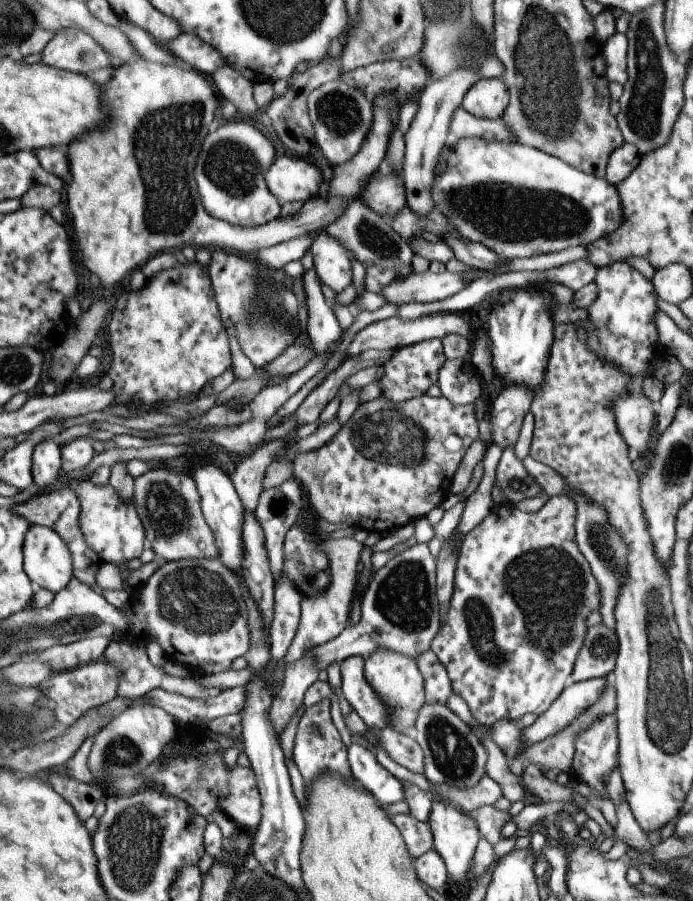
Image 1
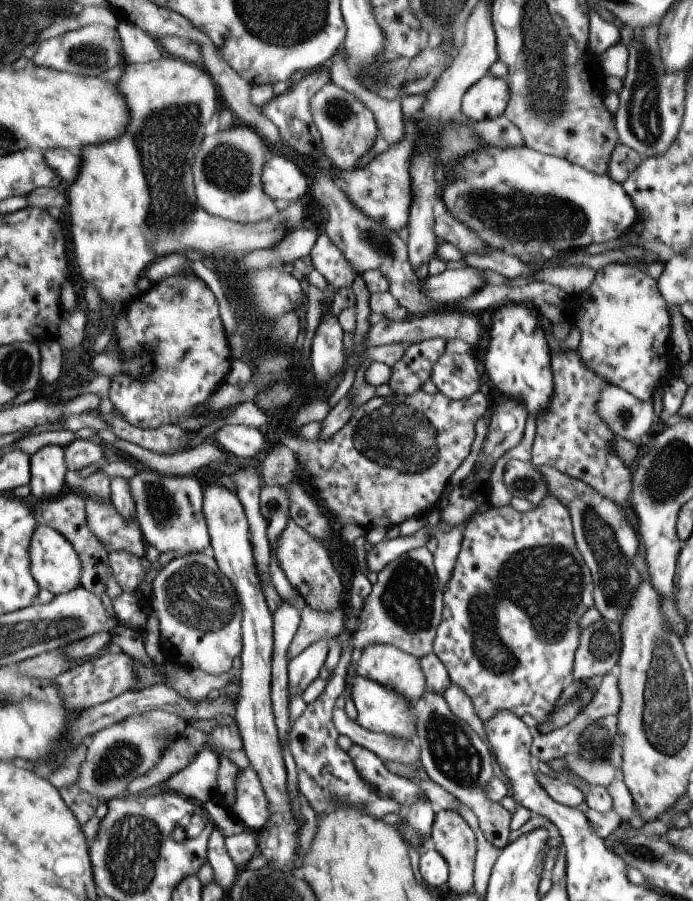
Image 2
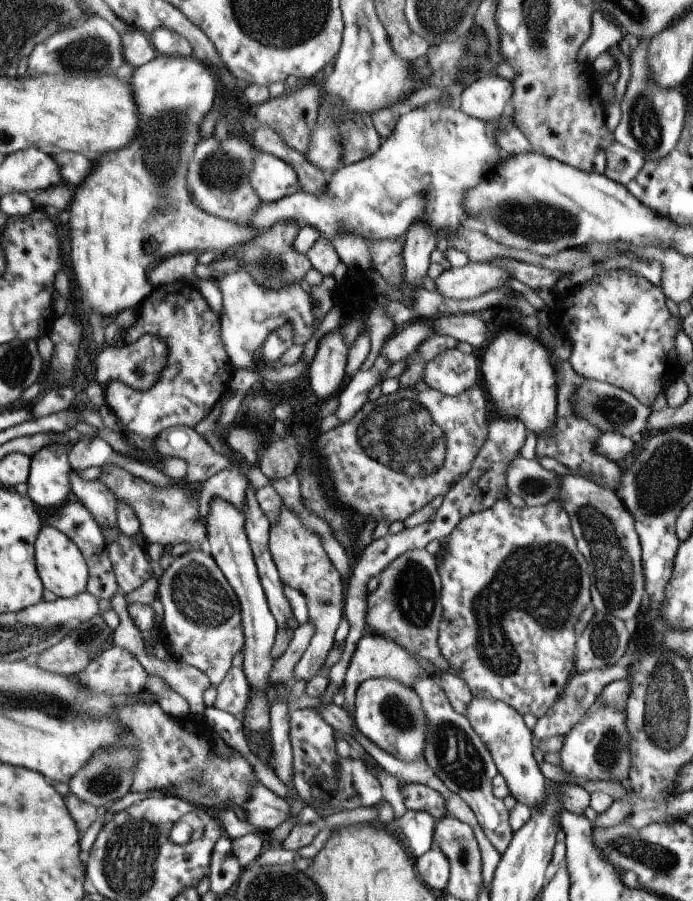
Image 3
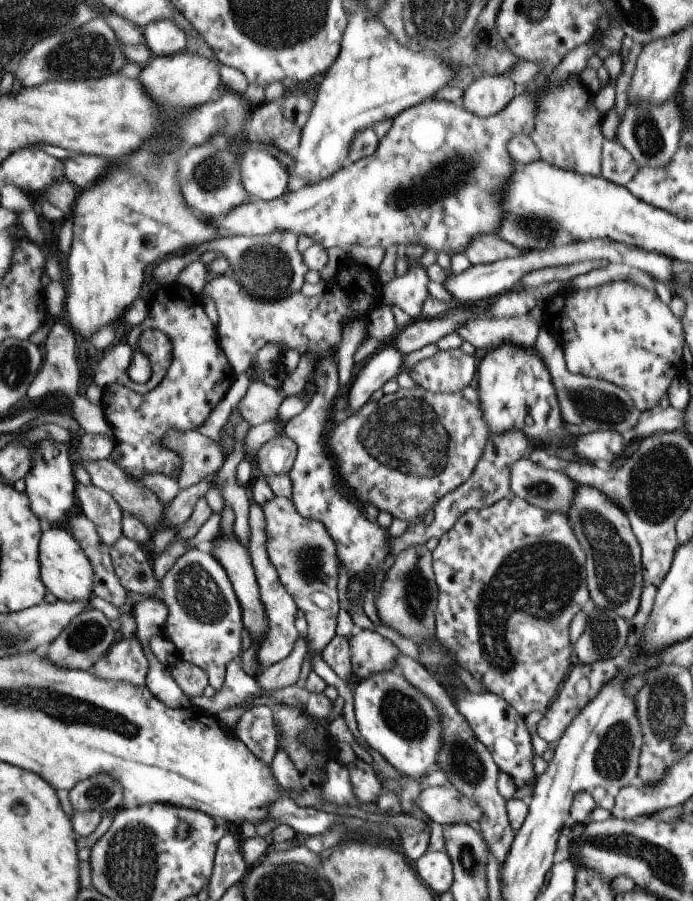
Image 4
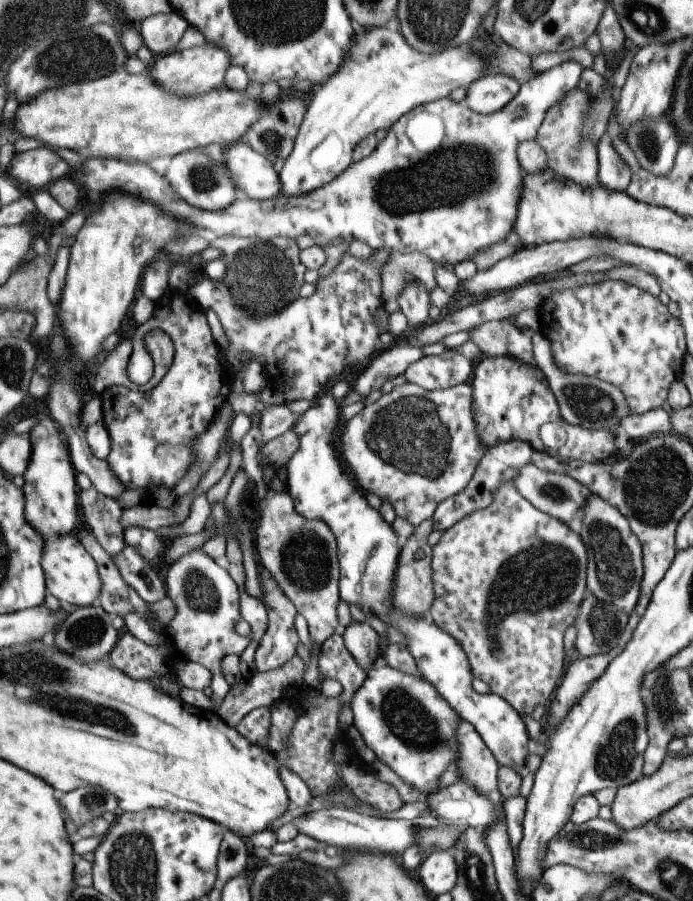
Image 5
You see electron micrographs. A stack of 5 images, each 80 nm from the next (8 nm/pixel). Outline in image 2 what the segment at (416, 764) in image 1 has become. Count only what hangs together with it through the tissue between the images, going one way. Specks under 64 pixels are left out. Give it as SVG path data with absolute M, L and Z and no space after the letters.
M346 709L334 710L334 723L340 734L349 737L353 744L363 745L384 761L392 760L409 765L421 760L420 745L417 746L405 737L367 730L356 719L351 720Z

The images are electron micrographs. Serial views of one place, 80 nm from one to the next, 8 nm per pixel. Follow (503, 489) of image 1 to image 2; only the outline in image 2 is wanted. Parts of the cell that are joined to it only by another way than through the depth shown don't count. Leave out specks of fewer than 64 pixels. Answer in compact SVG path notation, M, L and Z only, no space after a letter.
M510 459L502 469L502 479L512 497L529 500L533 506L547 495L546 484L530 461Z

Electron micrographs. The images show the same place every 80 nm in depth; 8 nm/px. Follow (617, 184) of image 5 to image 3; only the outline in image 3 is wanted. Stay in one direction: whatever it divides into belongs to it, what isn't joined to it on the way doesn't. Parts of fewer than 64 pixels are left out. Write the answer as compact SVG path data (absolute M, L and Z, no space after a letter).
M615 140L606 150L606 167L604 175L625 186L642 167L643 159L630 148Z

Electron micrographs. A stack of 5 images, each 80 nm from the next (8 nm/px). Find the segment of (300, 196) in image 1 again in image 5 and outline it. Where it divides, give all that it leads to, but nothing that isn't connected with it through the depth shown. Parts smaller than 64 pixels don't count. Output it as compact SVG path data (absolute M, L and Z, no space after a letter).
M246 141L229 146L226 150L224 164L231 170L231 176L242 196L249 199L265 201L282 195L283 184L274 163L265 154L253 150Z

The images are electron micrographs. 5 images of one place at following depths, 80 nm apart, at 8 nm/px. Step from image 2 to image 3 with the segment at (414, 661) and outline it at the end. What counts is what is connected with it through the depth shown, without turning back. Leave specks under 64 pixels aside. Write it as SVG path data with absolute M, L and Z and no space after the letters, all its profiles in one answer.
M367 634L359 641L356 653L353 655L347 671L346 683L344 684L347 710L354 716L356 712L356 690L366 680L372 678L395 679L414 689L417 681L428 676L427 670L415 660L414 656L406 648L399 646L391 639Z

